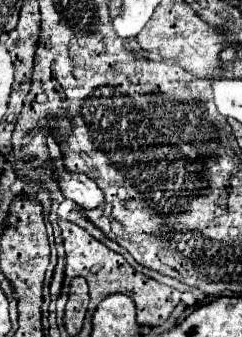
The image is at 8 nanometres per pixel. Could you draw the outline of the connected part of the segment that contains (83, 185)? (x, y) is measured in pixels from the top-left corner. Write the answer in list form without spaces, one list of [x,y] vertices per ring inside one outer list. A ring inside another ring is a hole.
[[[53,161],[53,169],[55,169],[55,173],[59,173],[57,175],[59,187],[67,199],[75,201],[83,209],[95,209],[95,207],[103,205],[103,191],[87,175],[81,175],[81,173],[69,175],[67,169],[57,167],[55,161]]]

